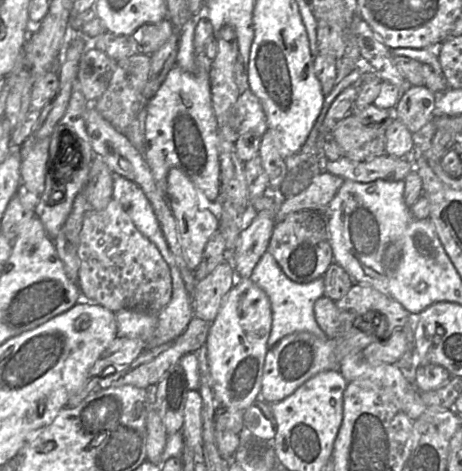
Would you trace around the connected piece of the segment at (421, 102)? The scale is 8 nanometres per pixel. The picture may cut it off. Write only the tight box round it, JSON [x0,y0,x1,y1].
[394,86,436,133]

